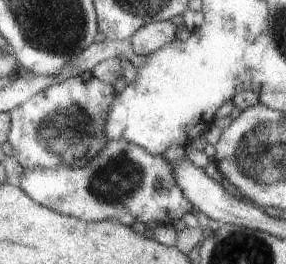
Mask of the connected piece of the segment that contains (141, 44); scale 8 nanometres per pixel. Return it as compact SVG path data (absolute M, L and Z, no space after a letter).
M170 21L143 25L130 37L132 52L146 56L162 45L175 40L175 31L177 31L177 26Z

